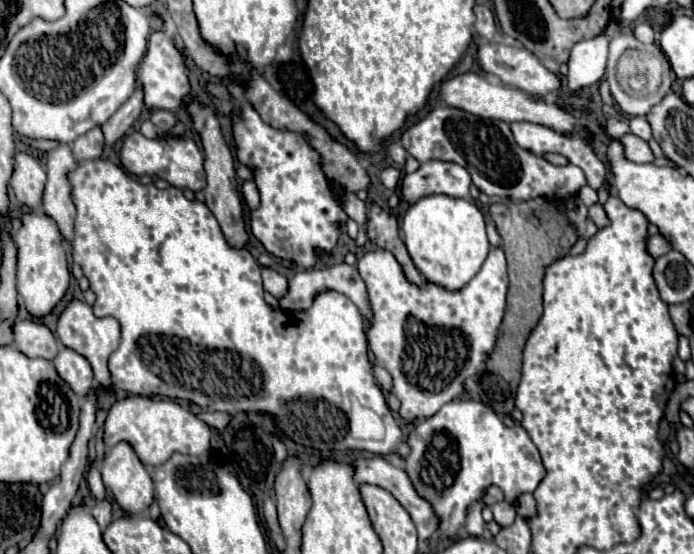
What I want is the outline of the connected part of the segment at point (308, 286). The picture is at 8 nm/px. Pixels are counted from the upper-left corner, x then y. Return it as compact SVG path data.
M346 263L324 267L324 269L308 269L308 271L296 273L290 279L290 291L288 291L288 295L284 299L280 299L280 307L288 309L288 311L306 311L312 305L314 297L320 295L322 291L340 291L342 295L350 297L356 303L356 307L360 309L360 313L362 313L364 319L372 319L372 307L370 307L370 301L368 301L366 283L360 277L358 269L352 267L352 265L346 265Z

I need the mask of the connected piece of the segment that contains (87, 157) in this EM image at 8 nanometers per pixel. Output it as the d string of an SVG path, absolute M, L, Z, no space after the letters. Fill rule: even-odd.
M94 127L90 129L88 133L80 135L74 145L72 145L72 151L74 151L74 157L82 163L82 161L92 161L92 159L98 159L102 155L102 149L104 149L104 135L102 135L102 129L100 127Z

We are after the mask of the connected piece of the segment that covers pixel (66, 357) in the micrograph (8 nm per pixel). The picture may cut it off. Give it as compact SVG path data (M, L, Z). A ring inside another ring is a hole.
M62 347L60 353L54 357L54 367L56 371L60 371L60 377L78 393L78 395L86 395L92 387L94 387L94 375L92 375L92 367L88 363L86 357L82 357L80 353L76 353L74 349Z

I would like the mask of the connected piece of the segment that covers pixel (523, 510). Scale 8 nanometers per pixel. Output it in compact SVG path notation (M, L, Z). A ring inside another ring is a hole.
M531 493L520 495L519 501L516 500L515 509L517 514L524 518L533 517L537 514L536 501Z

